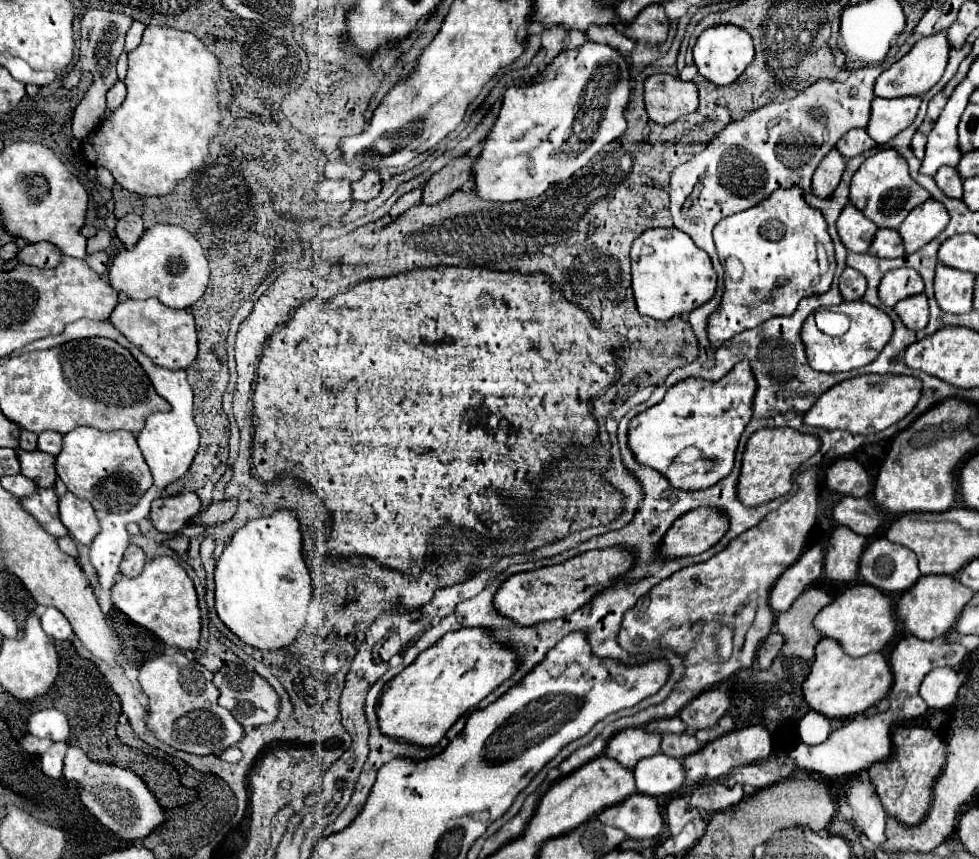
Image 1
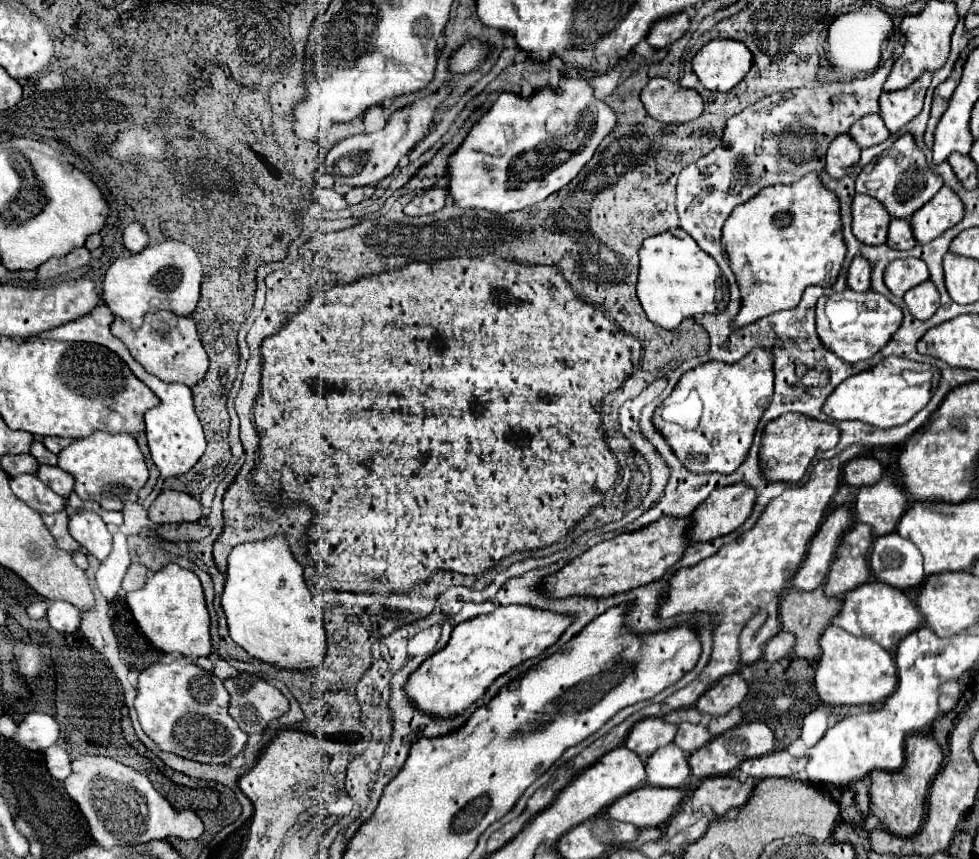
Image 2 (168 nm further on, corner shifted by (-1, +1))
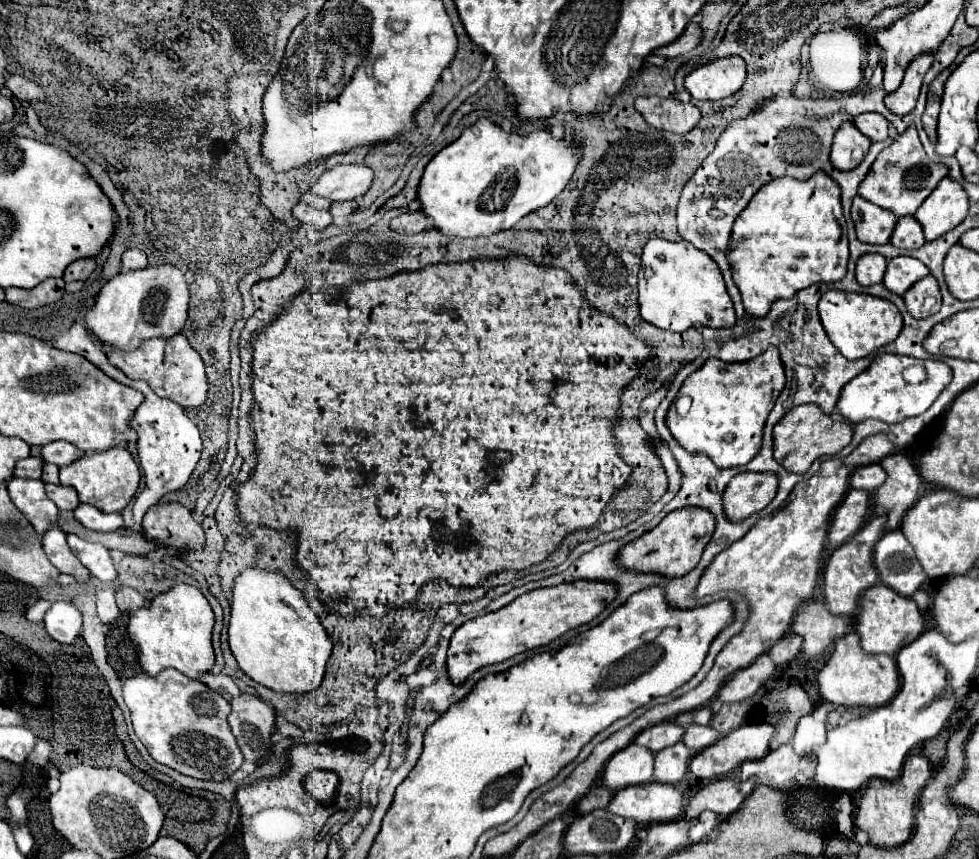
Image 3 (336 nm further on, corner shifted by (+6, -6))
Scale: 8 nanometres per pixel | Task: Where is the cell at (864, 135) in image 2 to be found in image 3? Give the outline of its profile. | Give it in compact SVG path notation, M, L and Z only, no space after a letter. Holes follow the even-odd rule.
M862 113L854 119L856 127L868 135L874 143L876 141L884 141L888 137L888 121L884 115L880 113Z

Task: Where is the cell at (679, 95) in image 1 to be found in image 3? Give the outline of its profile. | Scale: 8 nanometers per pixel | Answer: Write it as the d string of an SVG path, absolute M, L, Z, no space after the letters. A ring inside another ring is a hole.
M638 97L636 109L652 127L676 135L692 131L702 117L698 107L694 107L692 103L680 103L676 99L660 99L660 97Z

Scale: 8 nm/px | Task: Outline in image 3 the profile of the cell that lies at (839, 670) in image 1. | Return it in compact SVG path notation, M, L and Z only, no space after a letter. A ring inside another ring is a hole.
M850 633L836 639L834 653L830 655L830 661L822 667L818 675L818 683L822 697L834 705L880 707L886 705L896 695L900 687L900 675L894 657L864 653L858 633Z

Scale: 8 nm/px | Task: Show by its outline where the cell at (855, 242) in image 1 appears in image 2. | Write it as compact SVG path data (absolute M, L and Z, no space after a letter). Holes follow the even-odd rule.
M855 194L851 210L853 210L853 236L869 246L885 244L887 226L891 220L887 210L867 194Z

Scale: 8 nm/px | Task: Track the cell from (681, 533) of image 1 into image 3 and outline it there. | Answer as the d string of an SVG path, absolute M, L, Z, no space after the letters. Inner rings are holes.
M744 471L738 473L724 491L724 509L732 521L746 519L762 511L778 491L778 475ZM748 489L748 493L746 493Z

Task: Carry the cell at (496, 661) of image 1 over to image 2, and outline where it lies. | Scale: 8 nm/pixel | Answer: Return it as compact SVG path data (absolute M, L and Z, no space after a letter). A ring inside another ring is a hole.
M515 604L501 606L491 614L481 614L473 620L461 622L453 628L447 646L443 650L435 652L433 656L429 656L415 672L409 674L409 678L403 686L405 698L413 704L413 708L417 708L419 712L423 712L427 716L441 718L441 720L455 718L455 716L463 714L473 702L483 698L483 694L489 690L493 680L497 680L499 676L503 676L511 668L523 664L525 660L539 656L545 648L553 646L569 624L571 624L569 618L563 614L535 610L535 608L527 608L527 606L515 606Z

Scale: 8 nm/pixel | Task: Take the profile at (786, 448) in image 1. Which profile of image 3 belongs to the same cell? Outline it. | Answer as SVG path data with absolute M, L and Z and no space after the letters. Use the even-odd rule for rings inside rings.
M798 405L774 427L774 457L792 473L806 473L814 459L842 451L854 435L854 425L836 415L826 415L820 407Z

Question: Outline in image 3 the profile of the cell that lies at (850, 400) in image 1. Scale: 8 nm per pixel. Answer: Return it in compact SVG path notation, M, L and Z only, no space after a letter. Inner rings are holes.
M882 353L878 355L866 371L856 375L840 395L836 405L838 413L850 423L860 423L870 417L880 419L884 423L900 423L906 417L914 417L924 413L944 391L944 387L952 379L952 369L944 361L926 361L914 359L908 355Z

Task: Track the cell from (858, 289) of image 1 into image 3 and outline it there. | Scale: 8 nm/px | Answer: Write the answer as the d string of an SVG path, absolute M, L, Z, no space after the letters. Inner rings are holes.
M870 253L870 255L862 255L858 259L856 265L856 279L860 285L874 285L874 283L882 283L884 273L886 273L886 265L888 261L878 255L878 253Z

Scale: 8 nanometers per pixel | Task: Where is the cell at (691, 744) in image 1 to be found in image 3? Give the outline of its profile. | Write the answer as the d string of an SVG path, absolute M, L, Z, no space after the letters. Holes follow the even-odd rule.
M696 723L688 725L688 727L686 727L686 733L684 733L684 737L682 737L682 741L684 741L694 753L698 753L698 751L710 747L710 745L716 743L718 739L720 739L718 731L714 731L710 725L704 727L704 725L696 725Z

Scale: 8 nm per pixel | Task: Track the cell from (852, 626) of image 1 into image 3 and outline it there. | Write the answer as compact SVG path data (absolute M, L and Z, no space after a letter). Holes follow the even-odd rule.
M886 585L870 587L860 601L860 611L856 617L856 633L862 639L862 647L868 653L896 655L902 647L910 645L924 631L924 619L910 597L898 595Z

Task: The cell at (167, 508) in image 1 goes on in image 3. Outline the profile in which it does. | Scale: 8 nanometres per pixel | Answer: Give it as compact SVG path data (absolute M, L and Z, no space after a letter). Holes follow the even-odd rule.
M158 503L150 507L142 521L144 535L162 547L172 547L180 553L196 551L204 545L202 525L192 519L192 513L180 503Z

